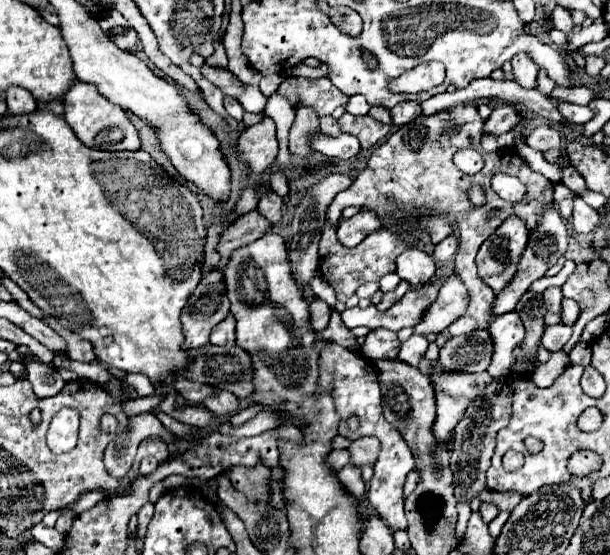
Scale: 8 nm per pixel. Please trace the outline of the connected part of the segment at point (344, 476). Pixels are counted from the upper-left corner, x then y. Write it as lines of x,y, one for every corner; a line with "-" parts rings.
345,466
337,472
337,478
341,482
341,486
345,488
345,492
353,498
353,500
361,500
365,496
365,482
361,478
361,470
357,470
355,466

